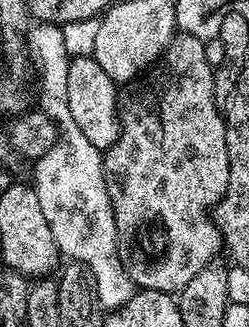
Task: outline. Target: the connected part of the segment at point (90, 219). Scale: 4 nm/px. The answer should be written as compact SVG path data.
M36 23L26 40L30 63L32 59L33 69L40 74L39 110L55 121L58 132L56 144L41 159L35 160L34 186L42 204L42 214L50 224L50 233L54 233L61 256L86 265L90 273L94 273L94 281L98 281L101 307L115 309L134 298L138 288L120 264L114 209L104 176L104 155L82 134L70 113L72 59L68 55L68 39L64 31L63 26L54 23Z

